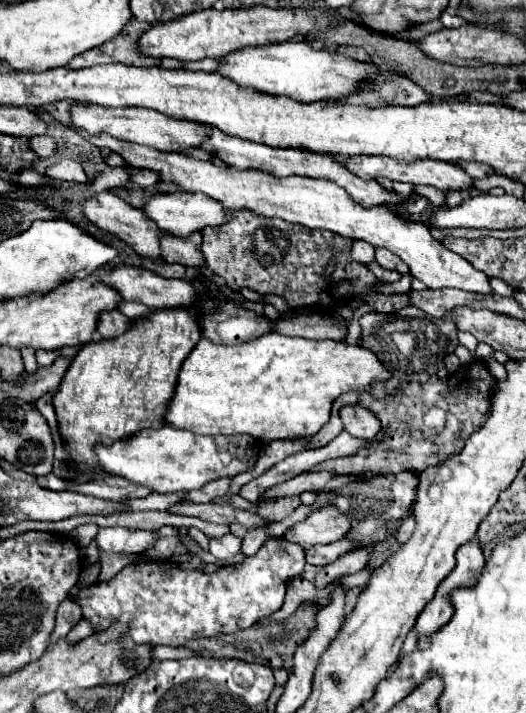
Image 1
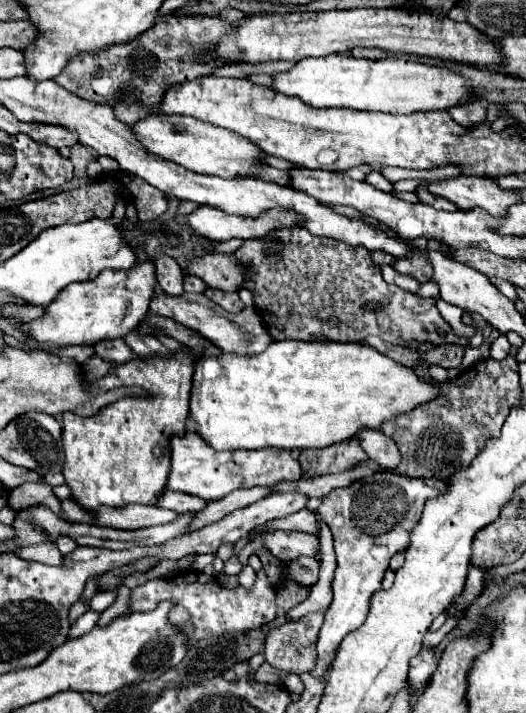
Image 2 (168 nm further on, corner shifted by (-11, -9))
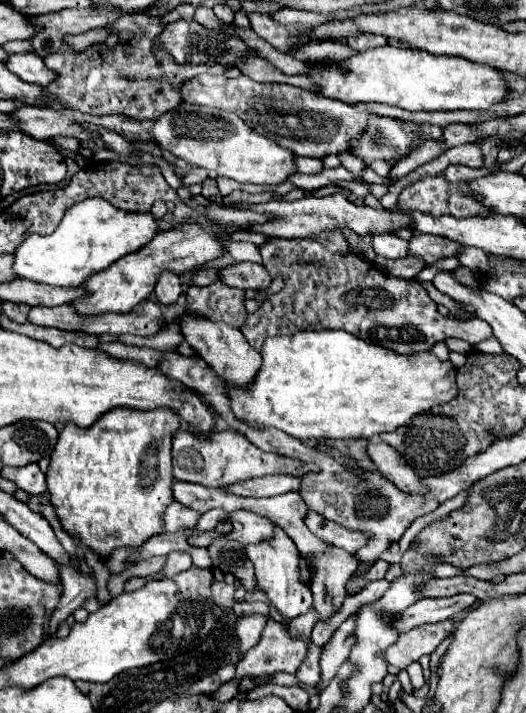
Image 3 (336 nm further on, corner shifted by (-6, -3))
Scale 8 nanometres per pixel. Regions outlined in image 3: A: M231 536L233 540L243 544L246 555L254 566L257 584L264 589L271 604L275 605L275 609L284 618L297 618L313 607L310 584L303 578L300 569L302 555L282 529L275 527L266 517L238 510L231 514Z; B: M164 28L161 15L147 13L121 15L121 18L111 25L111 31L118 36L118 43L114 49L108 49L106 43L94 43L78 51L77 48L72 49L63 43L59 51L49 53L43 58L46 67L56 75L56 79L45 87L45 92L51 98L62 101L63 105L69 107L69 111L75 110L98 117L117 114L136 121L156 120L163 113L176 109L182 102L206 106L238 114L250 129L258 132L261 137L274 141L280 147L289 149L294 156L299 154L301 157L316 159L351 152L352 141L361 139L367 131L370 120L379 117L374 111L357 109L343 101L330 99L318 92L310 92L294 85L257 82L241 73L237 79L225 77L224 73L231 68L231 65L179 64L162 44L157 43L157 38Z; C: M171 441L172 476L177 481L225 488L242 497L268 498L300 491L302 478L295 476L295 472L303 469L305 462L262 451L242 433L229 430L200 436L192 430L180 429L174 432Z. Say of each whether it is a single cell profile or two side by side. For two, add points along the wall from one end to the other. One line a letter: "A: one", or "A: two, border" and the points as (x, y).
A: two, border (275, 527), (269, 539), (257, 543), (243, 544)
B: two, border (224, 75), (203, 73), (190, 78), (180, 87), (180, 95), (183, 101)
C: two, border (294, 476), (286, 473), (266, 474), (235, 482), (224, 487)

